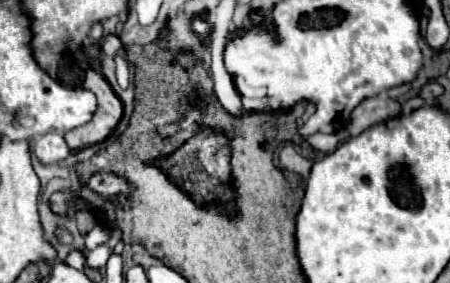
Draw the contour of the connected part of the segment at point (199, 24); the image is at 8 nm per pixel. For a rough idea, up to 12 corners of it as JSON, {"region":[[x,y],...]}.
{"region":[[205,19],[193,21],[193,31],[201,41],[209,41],[211,23]]}

